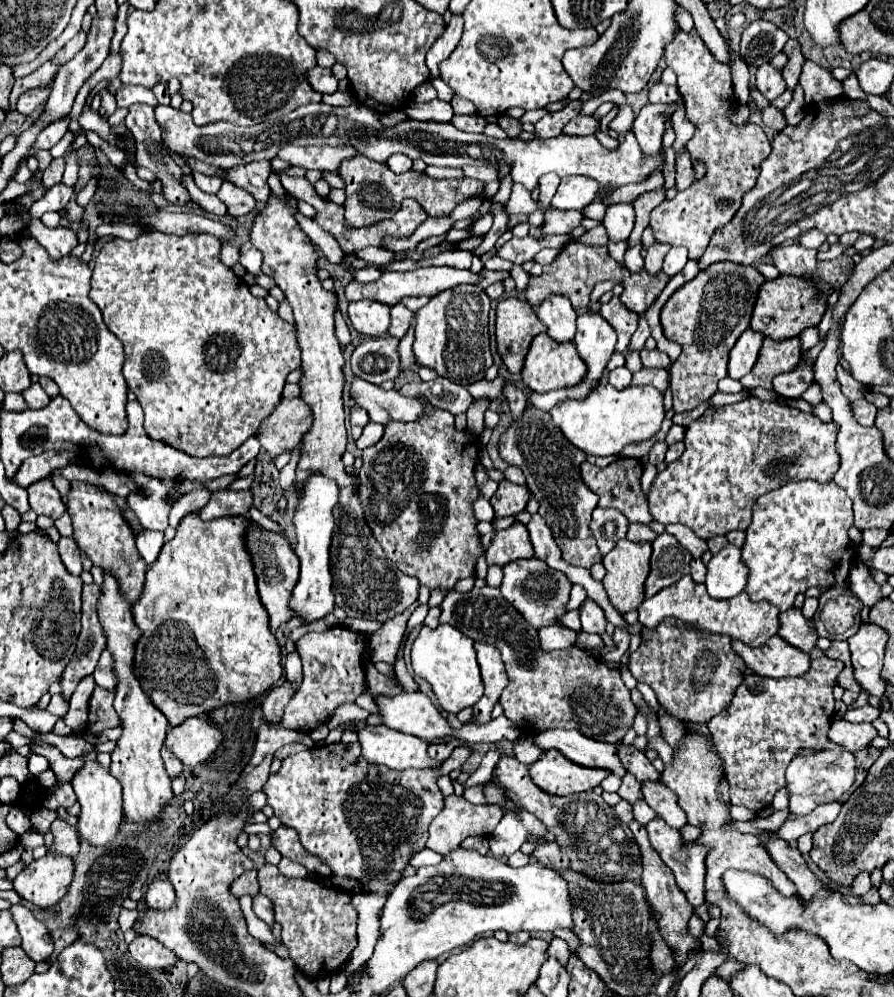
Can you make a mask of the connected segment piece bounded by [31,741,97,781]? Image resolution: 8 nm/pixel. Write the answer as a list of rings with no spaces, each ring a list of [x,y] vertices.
[[[33,741],[31,749],[43,757],[49,759],[49,767],[51,771],[57,775],[57,781],[71,781],[75,771],[79,771],[79,767],[83,767],[83,763],[87,761],[97,761],[97,755],[95,753],[89,753],[89,755],[81,755],[81,757],[75,757],[75,759],[67,759],[57,747],[51,747],[47,743],[41,743],[41,741]]]

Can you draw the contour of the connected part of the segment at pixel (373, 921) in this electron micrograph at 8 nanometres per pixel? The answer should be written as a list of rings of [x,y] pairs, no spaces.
[[[349,891],[351,905],[357,909],[357,939],[359,945],[351,953],[349,961],[343,965],[343,973],[349,975],[355,969],[359,969],[373,953],[373,947],[379,937],[379,913],[383,909],[383,903],[387,901],[387,895],[367,895]]]

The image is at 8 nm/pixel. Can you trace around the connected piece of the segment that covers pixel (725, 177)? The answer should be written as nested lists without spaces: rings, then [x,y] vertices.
[[[679,31],[675,35],[675,41],[665,47],[665,61],[667,61],[667,67],[671,67],[677,73],[677,87],[685,101],[687,119],[695,125],[695,135],[689,139],[685,149],[691,155],[691,161],[703,159],[703,165],[707,167],[707,171],[705,171],[703,179],[697,179],[695,183],[691,183],[689,189],[679,191],[673,199],[665,199],[661,205],[657,205],[651,211],[651,229],[653,229],[657,243],[667,243],[671,247],[683,245],[689,249],[689,259],[697,261],[697,259],[701,259],[703,251],[707,249],[711,235],[719,227],[725,227],[733,219],[733,215],[741,207],[743,195],[755,187],[757,177],[759,177],[759,165],[769,155],[771,145],[759,125],[755,125],[751,121],[747,121],[745,125],[731,123],[731,117],[735,115],[735,109],[737,109],[735,107],[737,99],[733,93],[733,83],[731,83],[731,71],[729,71],[729,67],[725,67],[713,59],[711,51],[705,47],[705,43],[701,41],[701,37],[695,31],[689,31],[689,33]]]

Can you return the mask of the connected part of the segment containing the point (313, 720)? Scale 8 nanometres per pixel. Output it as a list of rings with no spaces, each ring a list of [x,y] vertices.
[[[335,625],[323,633],[305,633],[297,641],[297,649],[303,661],[303,683],[295,697],[283,709],[279,725],[303,733],[315,731],[327,723],[333,711],[343,703],[355,703],[355,699],[367,691],[365,659],[367,659],[367,635],[355,633],[345,625]]]

